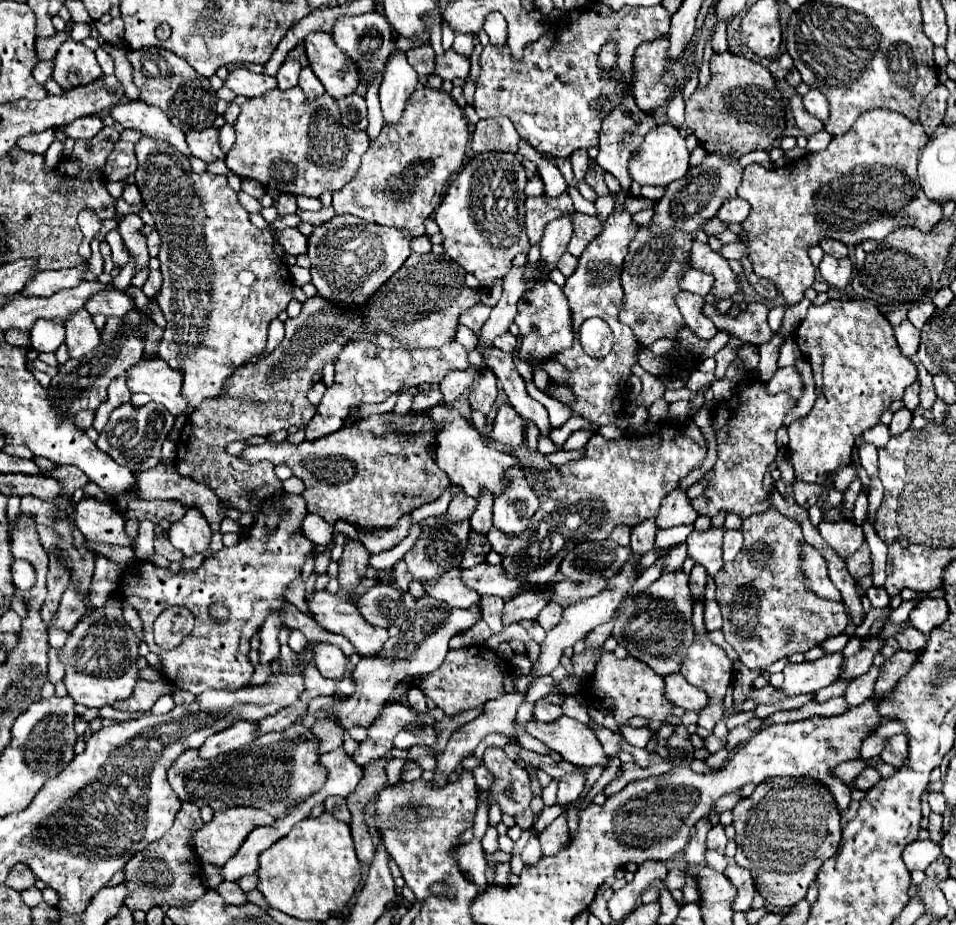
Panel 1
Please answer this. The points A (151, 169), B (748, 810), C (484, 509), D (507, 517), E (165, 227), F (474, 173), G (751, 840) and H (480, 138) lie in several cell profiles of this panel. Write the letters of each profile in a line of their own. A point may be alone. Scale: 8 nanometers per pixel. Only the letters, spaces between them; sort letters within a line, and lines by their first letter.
A E
B G
C
D
F
H

